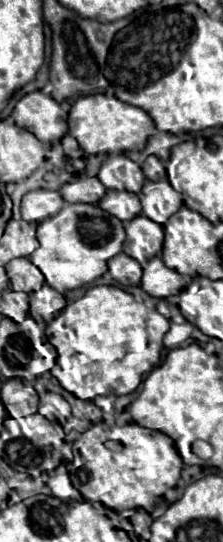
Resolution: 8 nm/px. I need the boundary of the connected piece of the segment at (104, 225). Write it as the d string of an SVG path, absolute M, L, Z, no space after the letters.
M66 204L56 216L38 224L36 236L40 248L30 254L30 262L40 268L46 284L62 294L100 278L108 270L106 262L122 252L126 238L122 222L108 216L98 204Z

